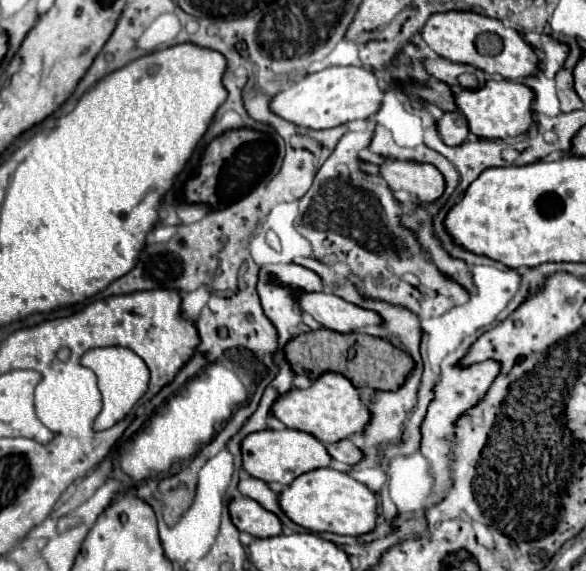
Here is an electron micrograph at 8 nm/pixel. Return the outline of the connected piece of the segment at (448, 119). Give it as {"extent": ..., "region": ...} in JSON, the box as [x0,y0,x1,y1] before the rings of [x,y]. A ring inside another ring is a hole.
{"extent":[436,110,470,146],"region":[[[454,110],[454,112],[444,112],[442,118],[436,120],[436,128],[438,128],[438,134],[444,144],[456,146],[466,140],[470,130],[466,128],[466,118],[464,120],[462,118],[464,118],[462,112]]]}

